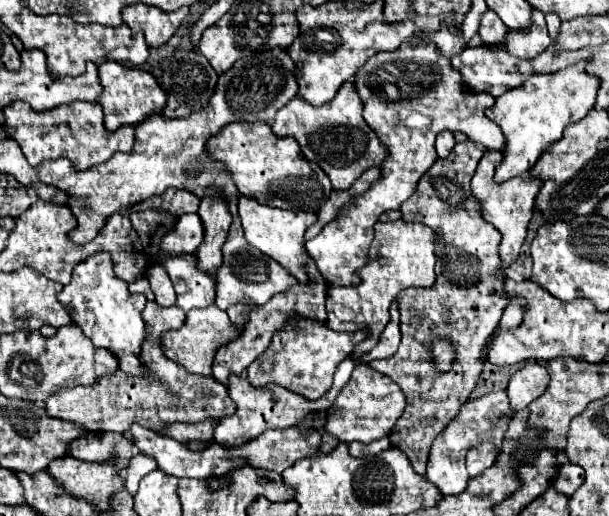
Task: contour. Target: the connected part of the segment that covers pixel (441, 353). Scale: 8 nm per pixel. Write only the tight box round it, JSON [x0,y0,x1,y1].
[431,340,455,372]

